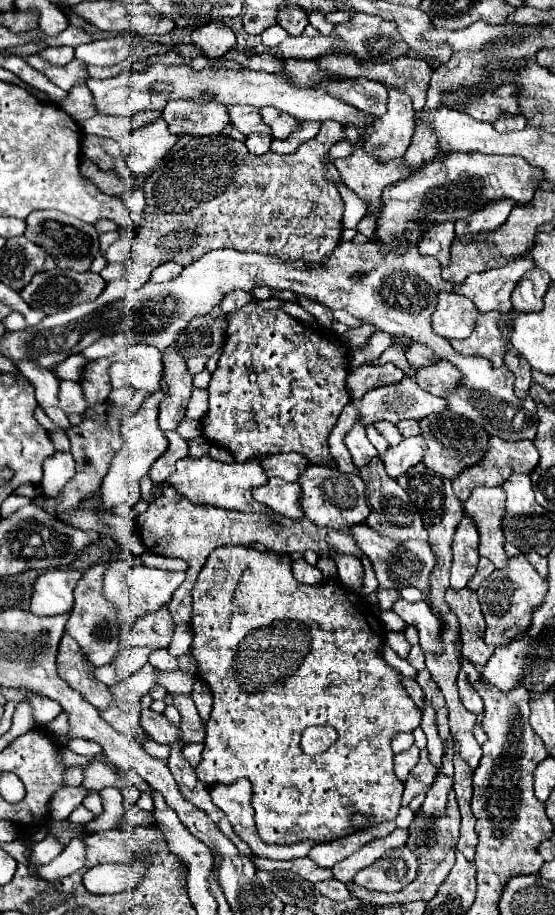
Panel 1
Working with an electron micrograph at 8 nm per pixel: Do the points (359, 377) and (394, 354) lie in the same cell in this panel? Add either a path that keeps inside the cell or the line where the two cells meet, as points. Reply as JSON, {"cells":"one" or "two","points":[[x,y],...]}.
{"cells":"two","points":[[372,364],[374,366],[394,364],[397,368],[399,368],[399,370],[402,370],[404,372],[405,377]]}

